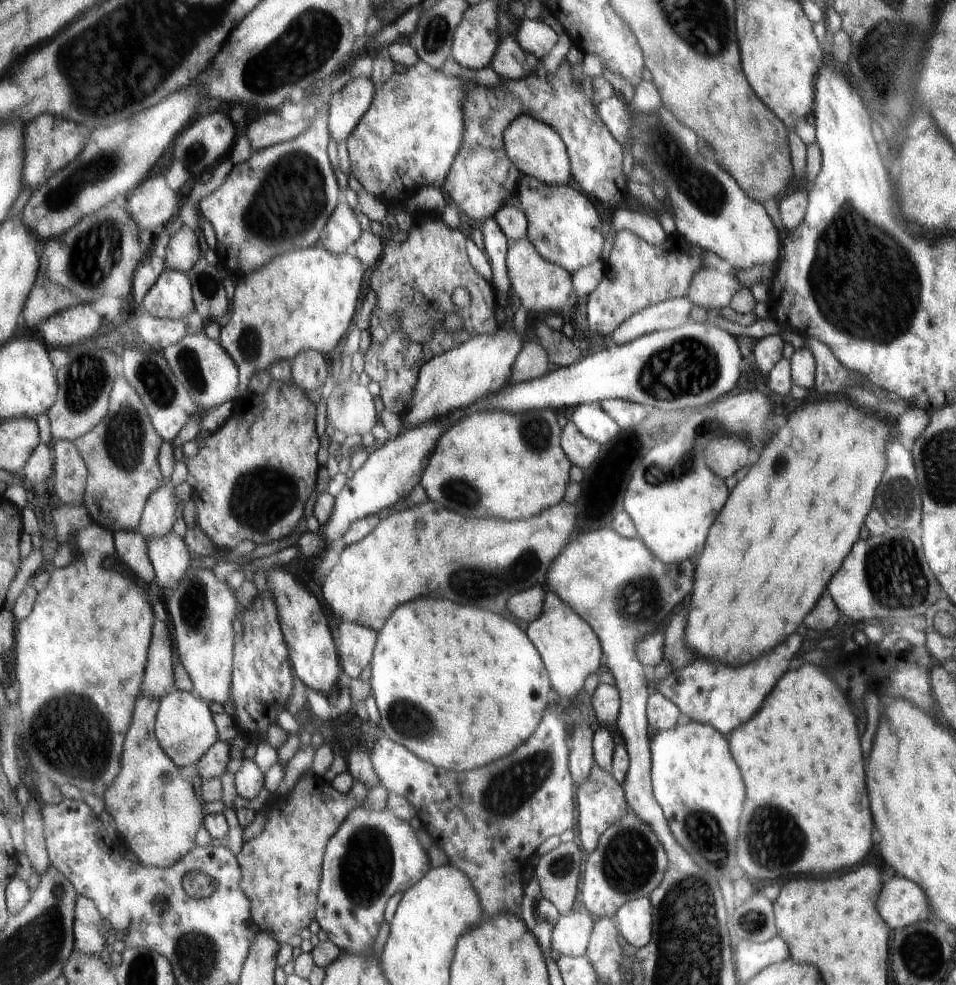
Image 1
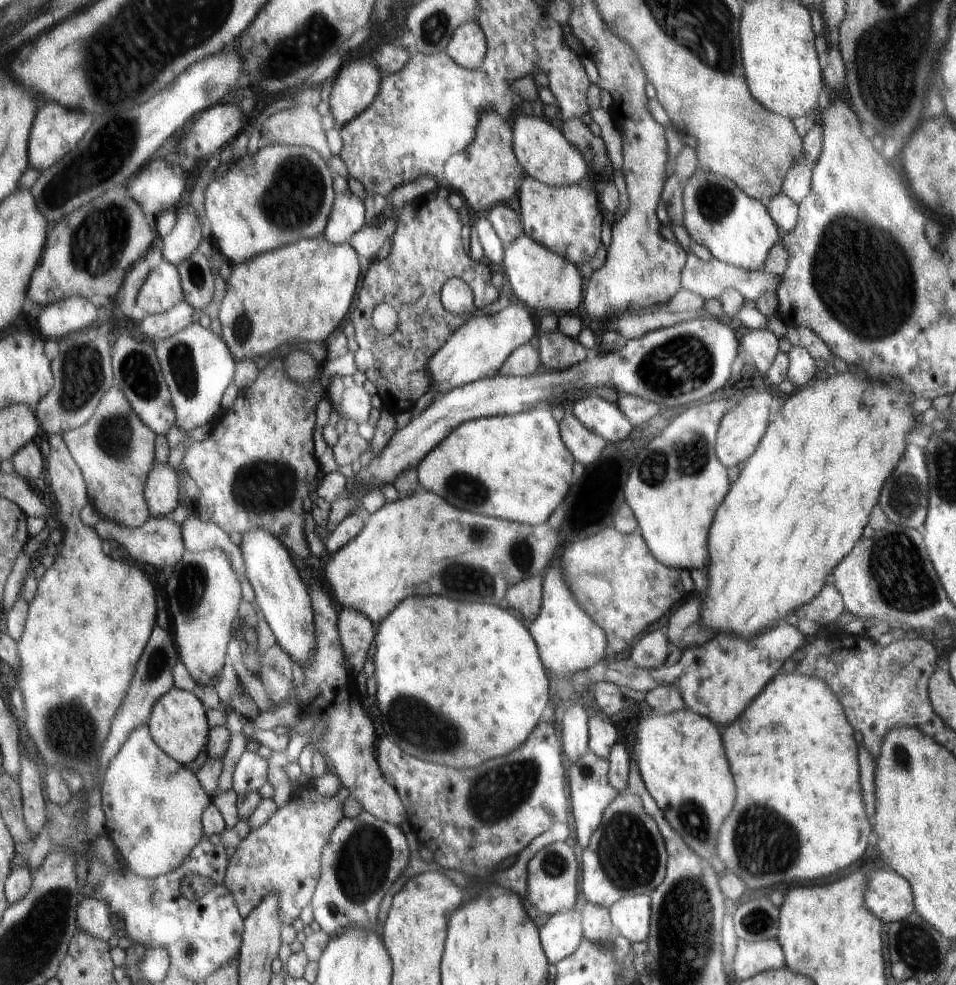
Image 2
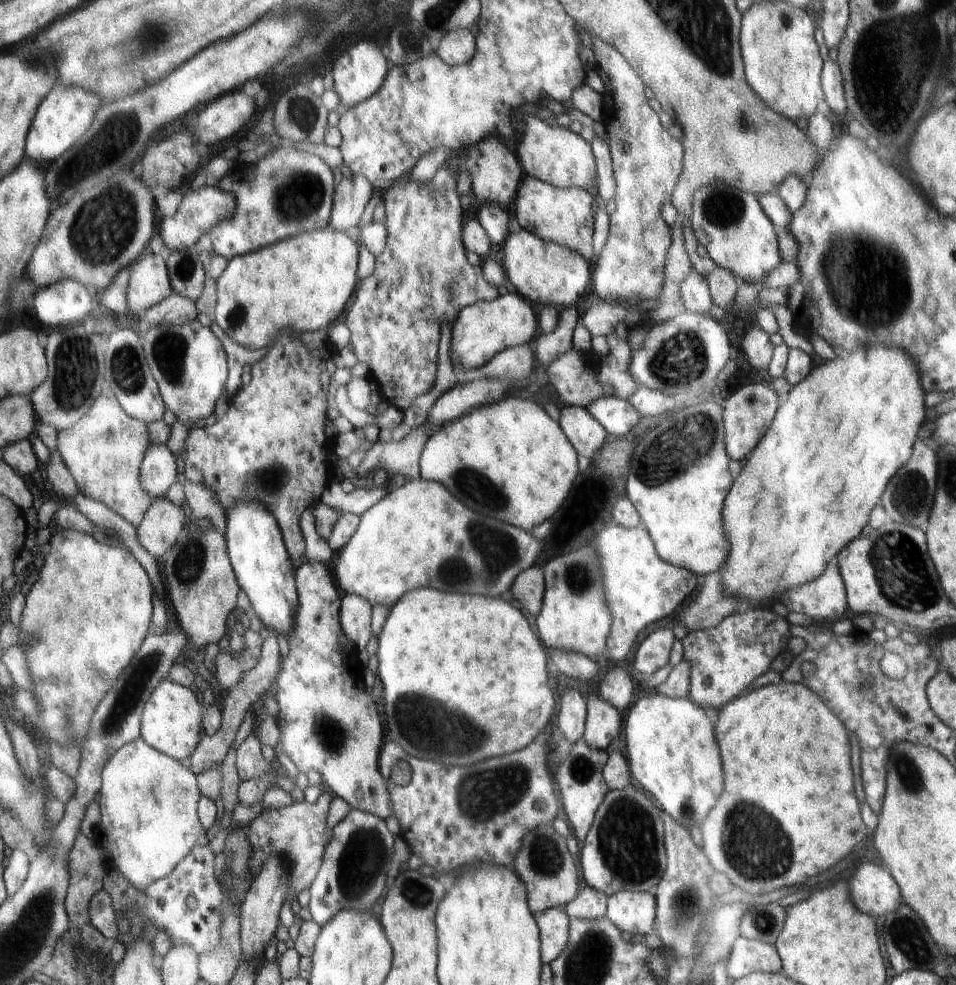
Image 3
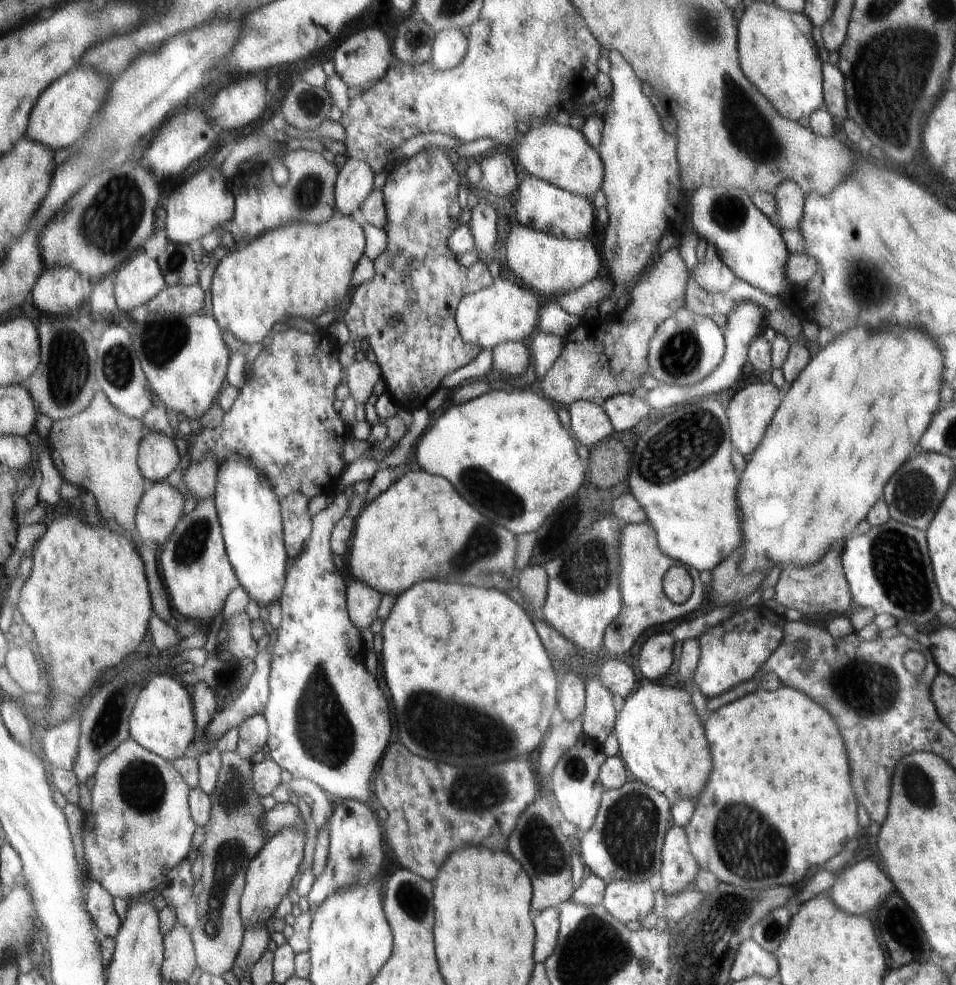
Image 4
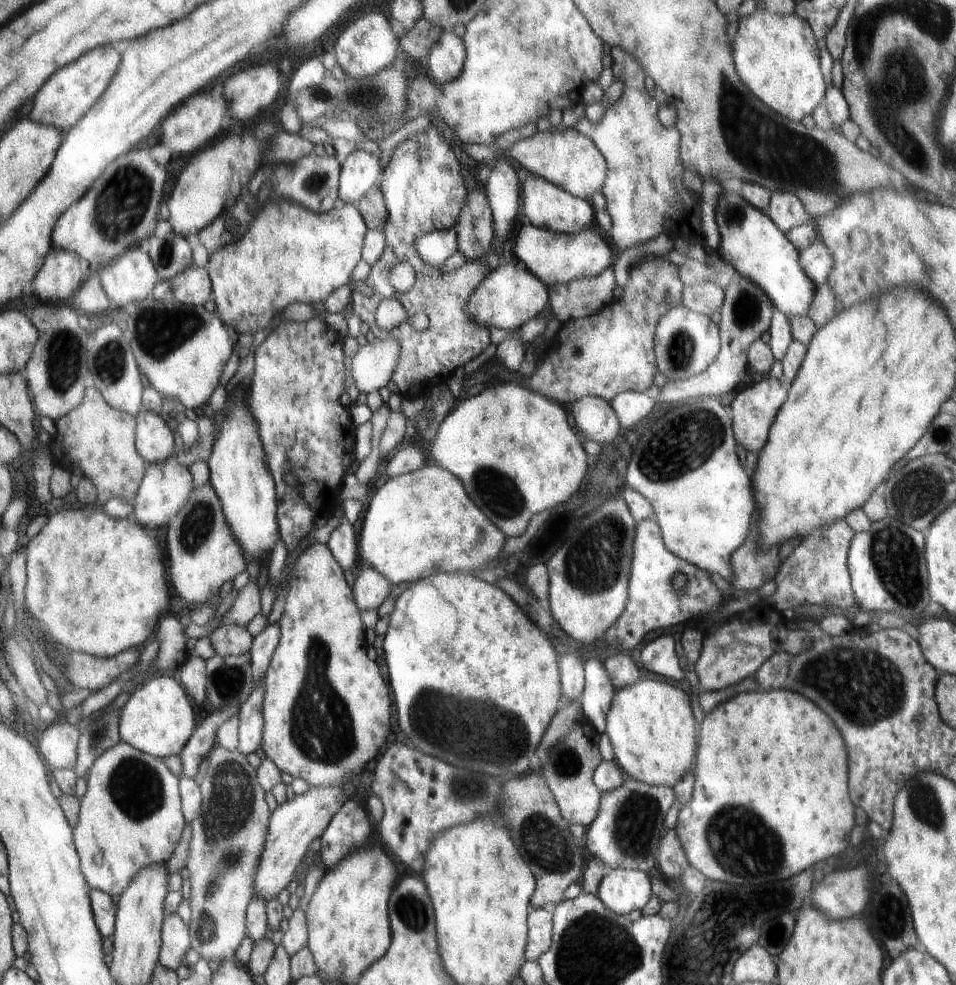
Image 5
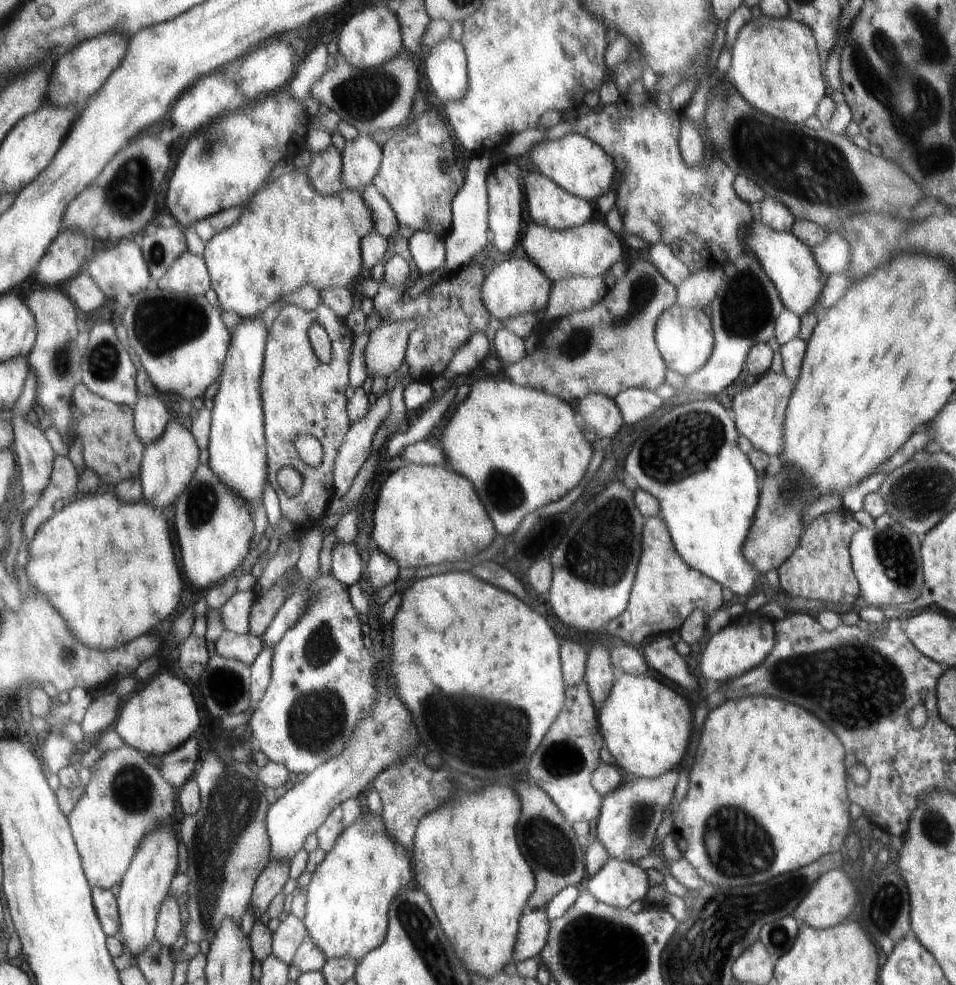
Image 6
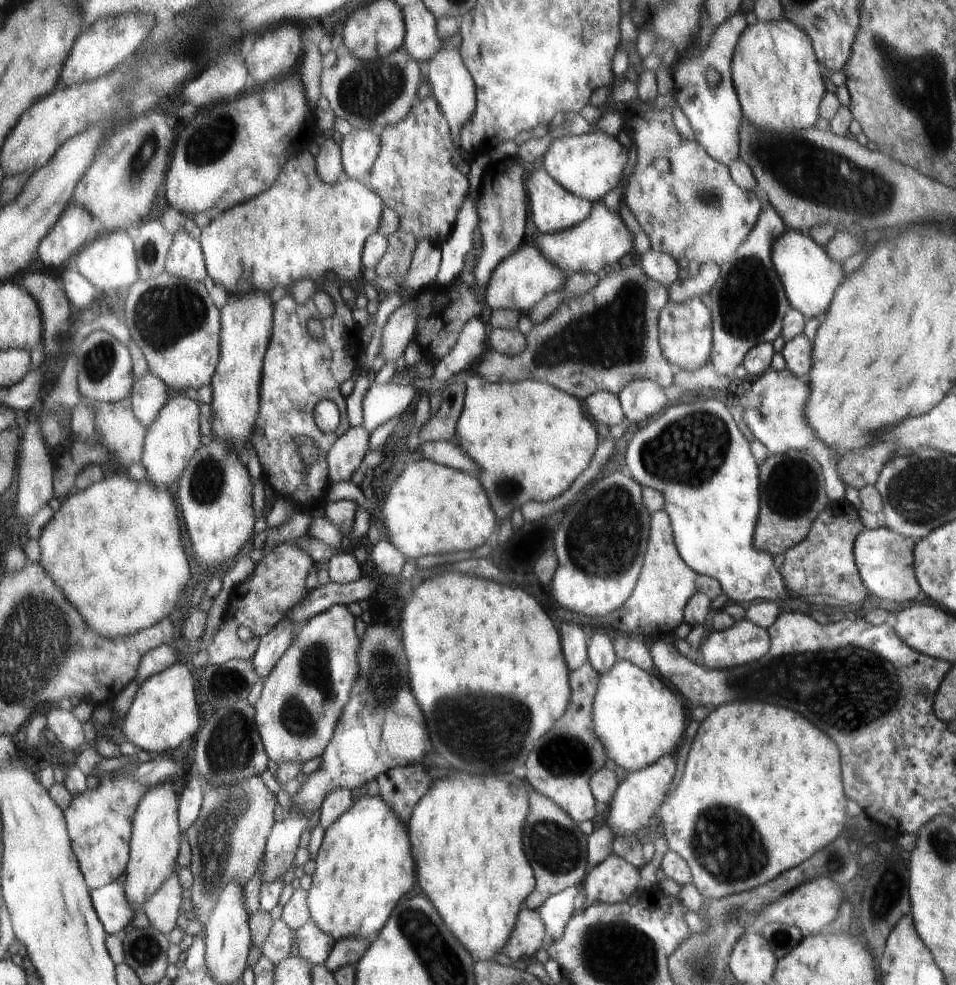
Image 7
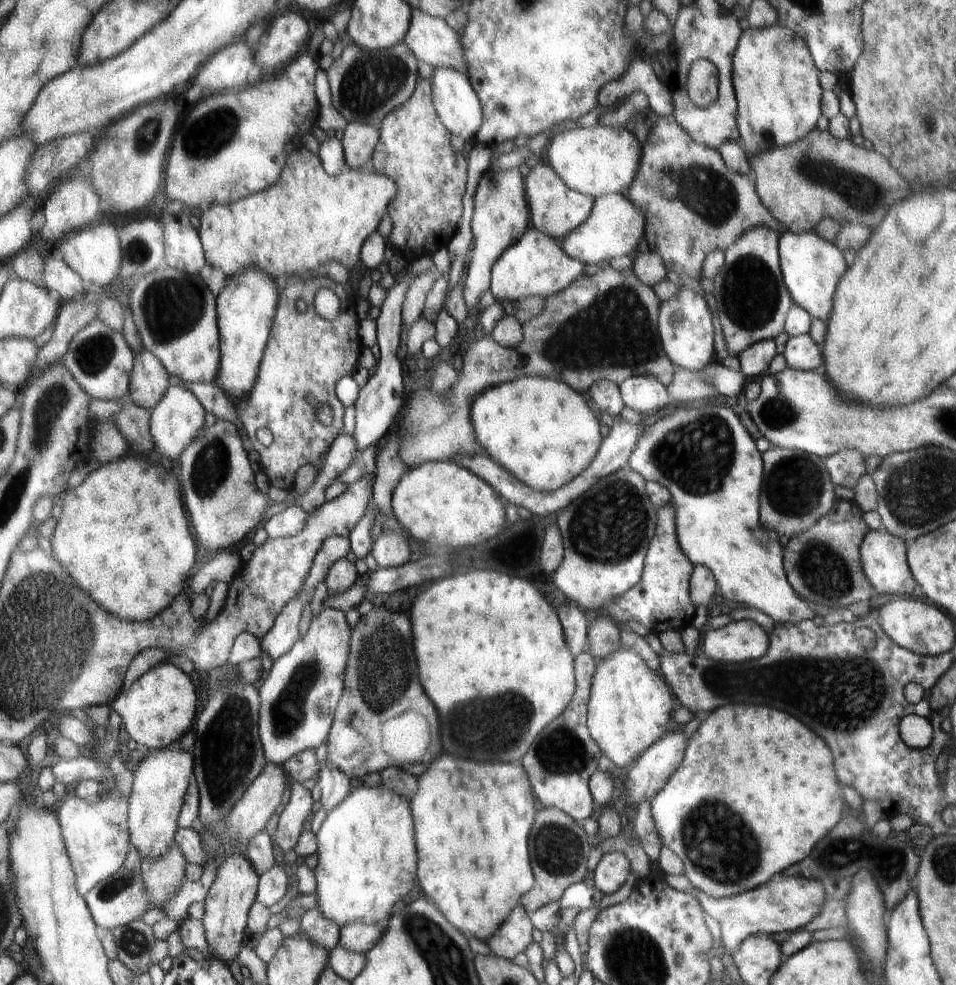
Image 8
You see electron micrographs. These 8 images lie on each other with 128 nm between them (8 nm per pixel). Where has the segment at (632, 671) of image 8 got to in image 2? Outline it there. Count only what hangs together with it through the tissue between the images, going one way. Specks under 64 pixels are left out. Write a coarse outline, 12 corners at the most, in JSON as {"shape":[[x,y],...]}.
{"shape":[[640,715],[634,759],[699,857],[717,855],[736,786],[718,728]]}

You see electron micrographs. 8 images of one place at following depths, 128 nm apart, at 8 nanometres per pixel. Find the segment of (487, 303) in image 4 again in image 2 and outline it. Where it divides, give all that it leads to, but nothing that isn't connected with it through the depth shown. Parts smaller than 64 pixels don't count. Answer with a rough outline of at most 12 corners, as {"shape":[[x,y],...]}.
{"shape":[[522,306],[472,314],[429,359],[438,393],[498,375],[530,342]]}

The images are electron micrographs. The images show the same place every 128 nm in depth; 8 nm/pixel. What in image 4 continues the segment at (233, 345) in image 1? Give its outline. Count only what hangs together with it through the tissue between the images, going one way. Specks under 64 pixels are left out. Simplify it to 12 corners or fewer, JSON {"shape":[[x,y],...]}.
{"shape":[[338,210],[218,262],[221,328],[262,343],[350,290],[365,229]]}

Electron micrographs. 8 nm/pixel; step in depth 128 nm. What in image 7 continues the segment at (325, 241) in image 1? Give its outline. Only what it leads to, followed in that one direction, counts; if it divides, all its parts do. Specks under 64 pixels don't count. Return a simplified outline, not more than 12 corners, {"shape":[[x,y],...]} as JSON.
{"shape":[[352,128],[337,138],[344,171],[360,180],[381,148],[378,131]]}

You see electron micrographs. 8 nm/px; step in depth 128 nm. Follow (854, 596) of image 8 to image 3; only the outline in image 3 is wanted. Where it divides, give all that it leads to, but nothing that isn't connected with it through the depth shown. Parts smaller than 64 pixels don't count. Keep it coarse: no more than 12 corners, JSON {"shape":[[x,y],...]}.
{"shape":[[838,565],[788,590],[780,602],[810,618],[834,620],[849,603]]}

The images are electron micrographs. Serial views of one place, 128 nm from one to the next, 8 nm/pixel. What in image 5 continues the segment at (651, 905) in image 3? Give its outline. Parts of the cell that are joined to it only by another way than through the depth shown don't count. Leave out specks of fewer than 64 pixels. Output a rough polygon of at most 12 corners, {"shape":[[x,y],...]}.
{"shape":[[609,868],[596,895],[629,915],[652,898],[648,873]]}

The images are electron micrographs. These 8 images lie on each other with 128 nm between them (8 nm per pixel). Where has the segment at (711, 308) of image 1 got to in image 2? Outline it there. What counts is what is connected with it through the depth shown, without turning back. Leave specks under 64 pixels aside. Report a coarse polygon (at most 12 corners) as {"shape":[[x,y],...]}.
{"shape":[[690,253],[681,286],[704,300],[734,289],[780,318],[782,276]]}

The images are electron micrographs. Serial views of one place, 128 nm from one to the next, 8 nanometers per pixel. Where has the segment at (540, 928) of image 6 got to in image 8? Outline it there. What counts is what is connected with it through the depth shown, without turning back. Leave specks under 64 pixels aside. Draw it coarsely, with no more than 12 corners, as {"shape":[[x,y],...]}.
{"shape":[[518,905],[486,944],[492,954],[520,957],[537,933]]}

